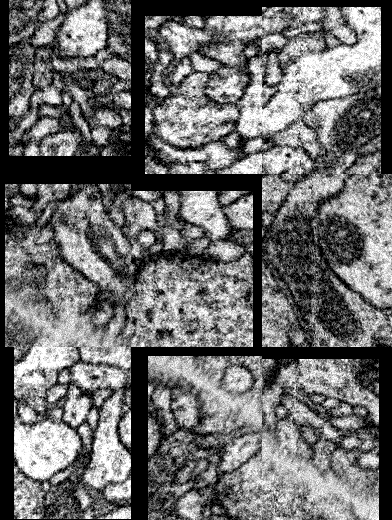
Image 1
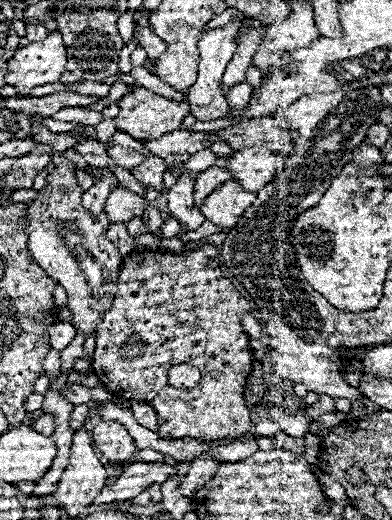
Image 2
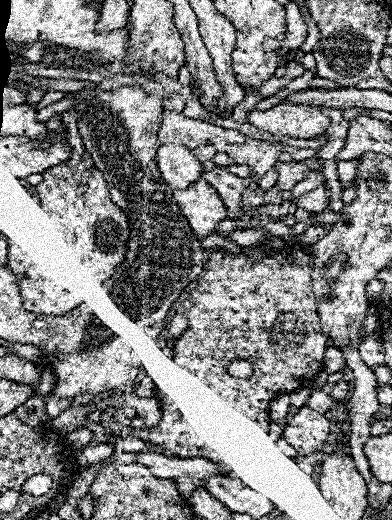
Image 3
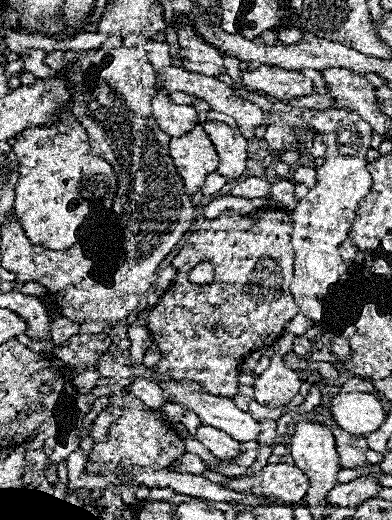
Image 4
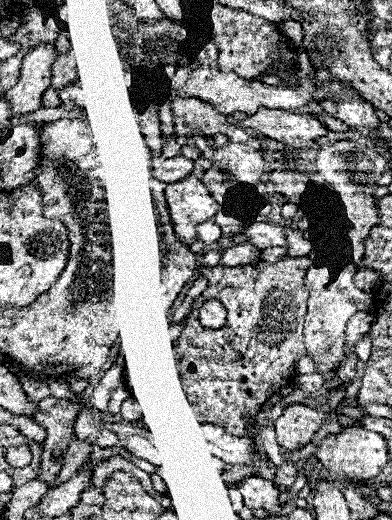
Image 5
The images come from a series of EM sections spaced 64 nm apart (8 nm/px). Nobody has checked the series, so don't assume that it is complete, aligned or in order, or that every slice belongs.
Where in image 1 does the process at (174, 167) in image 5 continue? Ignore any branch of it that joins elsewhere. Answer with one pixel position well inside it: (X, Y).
(283, 165)

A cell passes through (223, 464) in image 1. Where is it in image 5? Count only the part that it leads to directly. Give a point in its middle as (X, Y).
(257, 494)

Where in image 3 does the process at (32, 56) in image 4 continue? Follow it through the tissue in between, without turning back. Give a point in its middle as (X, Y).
(83, 234)

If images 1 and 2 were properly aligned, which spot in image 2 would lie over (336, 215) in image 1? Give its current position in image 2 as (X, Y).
(307, 222)

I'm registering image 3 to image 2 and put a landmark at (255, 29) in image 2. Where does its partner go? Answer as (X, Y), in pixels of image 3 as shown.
(187, 18)

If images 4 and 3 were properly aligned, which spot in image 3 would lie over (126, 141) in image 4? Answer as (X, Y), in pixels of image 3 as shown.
(135, 191)

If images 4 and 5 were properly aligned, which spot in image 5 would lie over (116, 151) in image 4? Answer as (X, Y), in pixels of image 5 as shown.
(71, 206)

